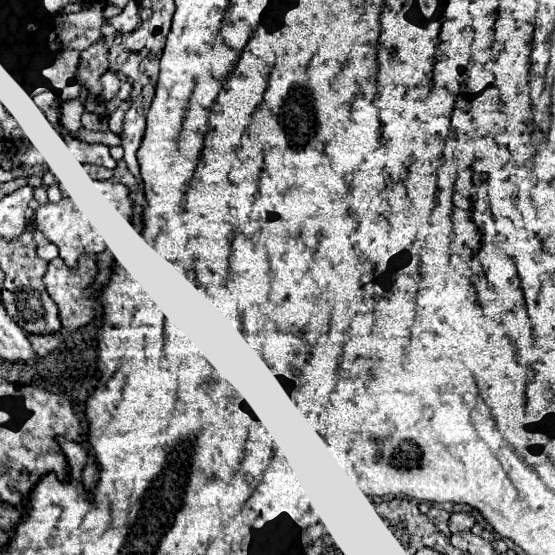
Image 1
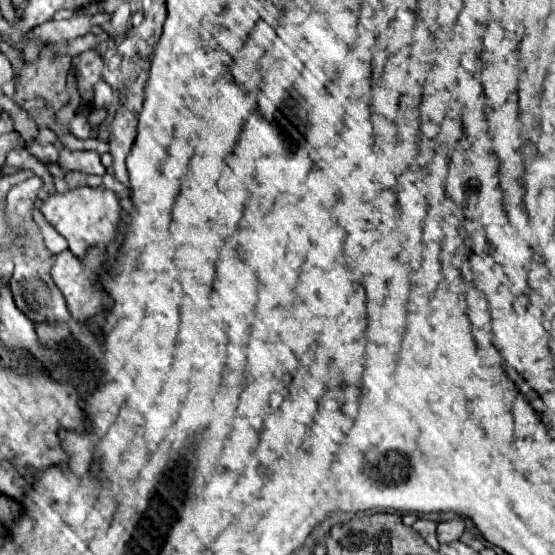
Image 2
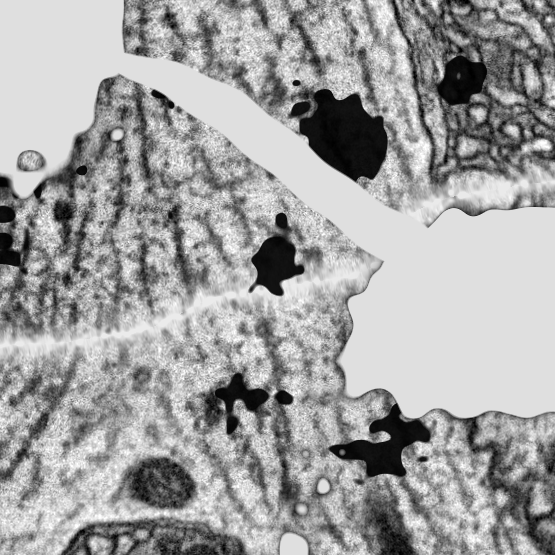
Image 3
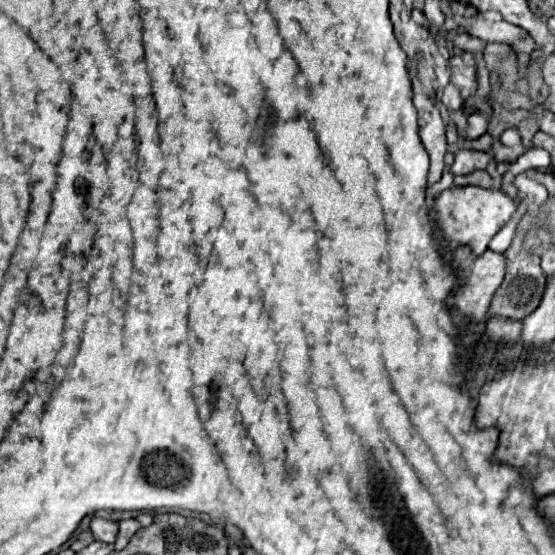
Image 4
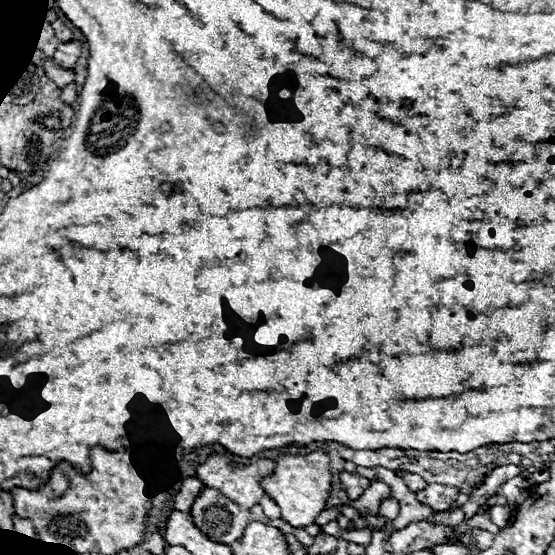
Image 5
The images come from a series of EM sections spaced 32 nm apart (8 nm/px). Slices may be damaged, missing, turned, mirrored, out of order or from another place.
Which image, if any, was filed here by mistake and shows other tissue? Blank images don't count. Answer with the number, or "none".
none

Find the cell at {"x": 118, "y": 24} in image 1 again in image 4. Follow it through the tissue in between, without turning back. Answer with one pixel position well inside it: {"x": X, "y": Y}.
{"x": 433, "y": 9}

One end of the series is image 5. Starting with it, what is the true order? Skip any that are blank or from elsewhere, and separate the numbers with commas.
5, 3, 4, 2, 1

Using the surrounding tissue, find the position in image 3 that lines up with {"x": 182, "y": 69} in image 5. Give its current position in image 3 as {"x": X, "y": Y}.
{"x": 91, "y": 428}

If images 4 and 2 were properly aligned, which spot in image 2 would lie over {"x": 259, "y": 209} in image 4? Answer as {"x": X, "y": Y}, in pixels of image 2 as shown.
{"x": 295, "y": 209}

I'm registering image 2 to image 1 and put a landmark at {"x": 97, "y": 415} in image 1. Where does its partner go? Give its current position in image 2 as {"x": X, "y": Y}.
{"x": 105, "y": 408}

